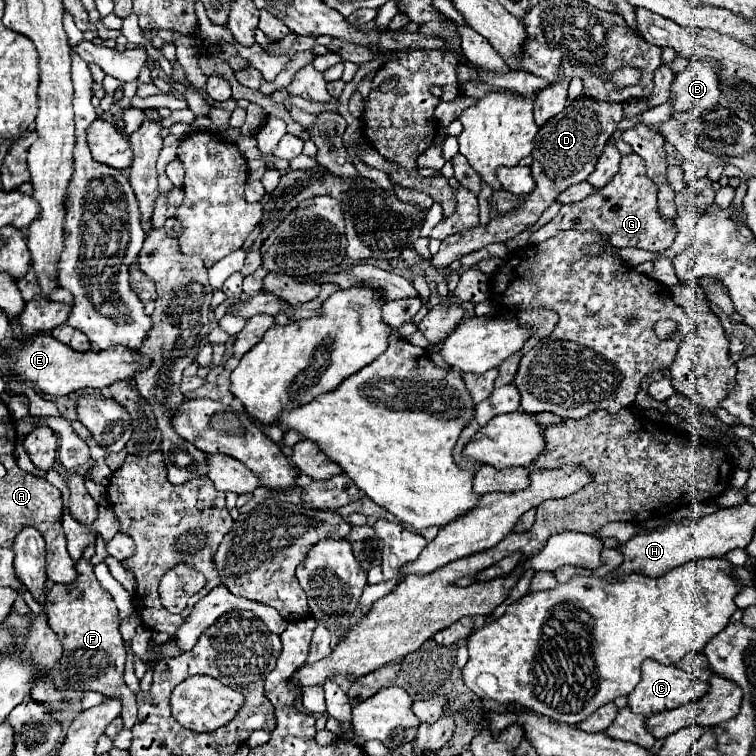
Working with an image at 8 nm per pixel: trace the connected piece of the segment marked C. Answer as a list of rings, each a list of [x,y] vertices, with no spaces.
[[[645,660],[643,666],[641,666],[641,682],[635,686],[635,690],[627,696],[629,700],[629,708],[635,712],[635,714],[641,714],[641,716],[651,716],[655,712],[663,712],[663,710],[673,710],[673,708],[679,708],[695,698],[701,698],[707,694],[709,686],[705,682],[701,682],[697,676],[677,668],[677,666],[663,666],[655,660]]]

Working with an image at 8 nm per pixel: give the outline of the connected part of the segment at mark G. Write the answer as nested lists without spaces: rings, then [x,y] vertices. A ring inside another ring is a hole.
[[[627,154],[621,158],[619,172],[611,178],[611,182],[597,190],[595,194],[579,200],[575,204],[561,206],[559,214],[543,228],[531,234],[529,244],[537,246],[561,230],[595,230],[605,236],[615,248],[643,248],[649,252],[663,252],[675,240],[675,224],[665,220],[657,210],[657,186],[647,180],[645,162],[637,154]]]

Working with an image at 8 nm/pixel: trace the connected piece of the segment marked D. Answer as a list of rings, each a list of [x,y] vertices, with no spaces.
[[[581,96],[573,104],[567,104],[567,108],[559,116],[555,116],[553,120],[549,120],[545,126],[539,128],[539,134],[535,140],[535,150],[531,154],[533,156],[531,172],[537,182],[537,188],[531,194],[527,194],[525,200],[513,212],[501,214],[499,218],[489,220],[487,226],[477,226],[463,234],[455,234],[455,236],[443,240],[437,256],[431,258],[431,266],[437,270],[443,270],[451,262],[461,260],[465,254],[481,250],[483,246],[493,244],[493,242],[507,242],[507,240],[515,238],[519,232],[523,232],[527,226],[535,224],[539,220],[539,216],[553,204],[553,200],[565,188],[587,180],[587,176],[593,172],[599,156],[603,154],[605,144],[613,136],[621,118],[623,118],[621,104],[595,102],[585,96]]]

